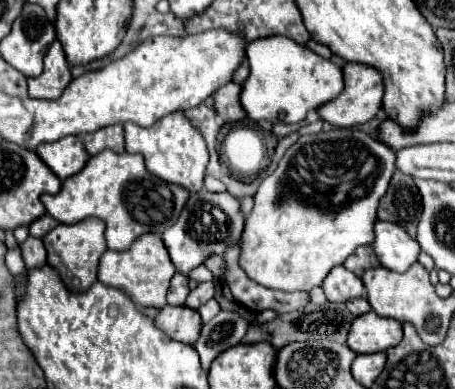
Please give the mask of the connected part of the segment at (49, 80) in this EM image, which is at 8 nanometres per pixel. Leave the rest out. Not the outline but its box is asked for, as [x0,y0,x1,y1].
[29,39,71,99]

